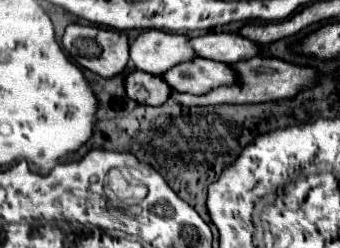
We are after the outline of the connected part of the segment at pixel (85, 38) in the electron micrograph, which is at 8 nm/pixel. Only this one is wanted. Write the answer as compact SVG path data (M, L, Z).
M79 23L69 25L63 35L63 49L71 55L71 59L77 65L81 65L105 79L121 75L129 65L129 37L115 29L105 29L105 27L97 27L97 25L79 25Z

